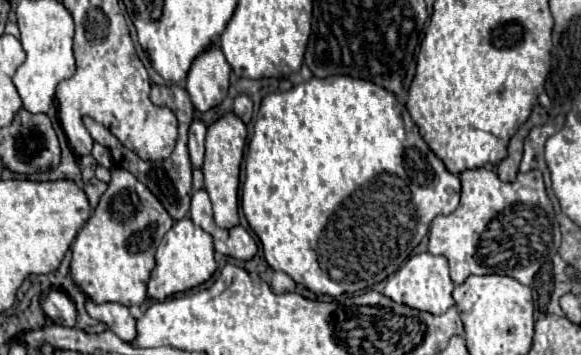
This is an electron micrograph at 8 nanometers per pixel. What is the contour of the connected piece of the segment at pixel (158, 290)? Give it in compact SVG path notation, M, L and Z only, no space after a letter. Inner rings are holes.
M182 218L174 222L174 226L162 238L156 250L156 266L148 280L148 296L152 300L166 300L178 292L192 290L212 278L218 264L214 260L214 244L212 236L198 228L190 218Z

